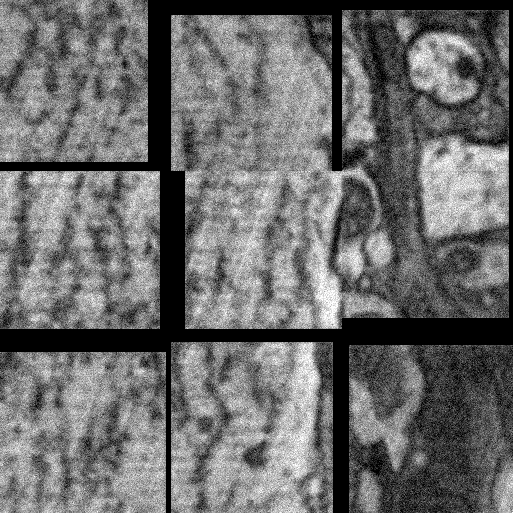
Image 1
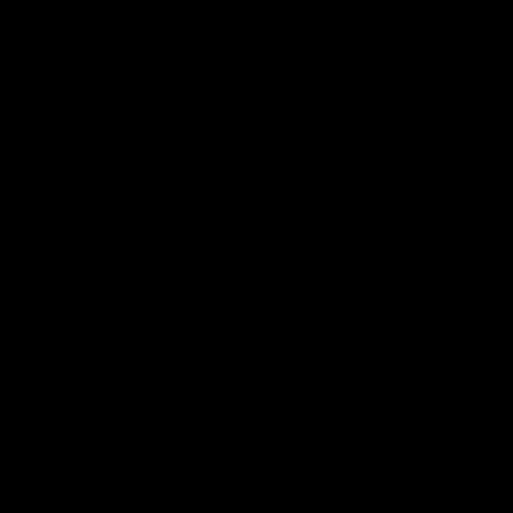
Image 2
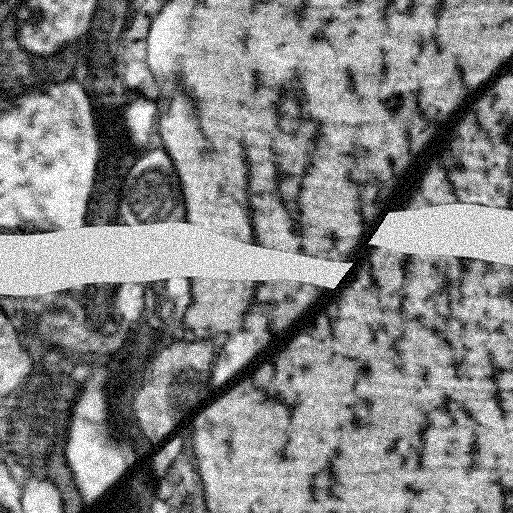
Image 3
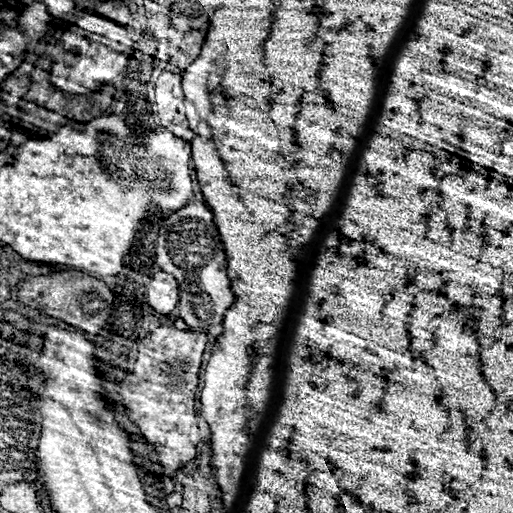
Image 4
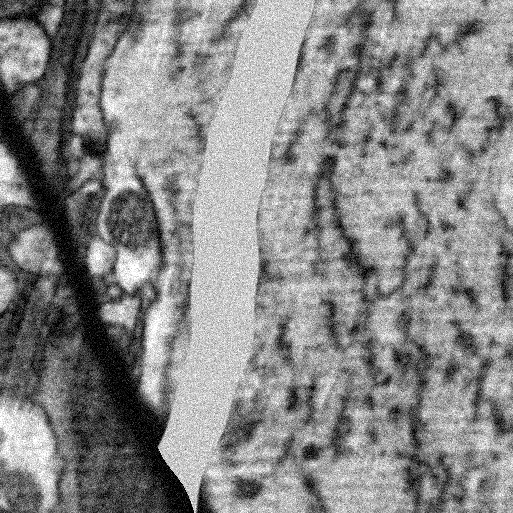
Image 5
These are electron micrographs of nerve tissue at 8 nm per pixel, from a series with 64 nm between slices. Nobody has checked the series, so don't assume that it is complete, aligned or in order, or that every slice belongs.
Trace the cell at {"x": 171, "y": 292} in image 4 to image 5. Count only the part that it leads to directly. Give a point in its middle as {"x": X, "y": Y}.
{"x": 101, "y": 256}

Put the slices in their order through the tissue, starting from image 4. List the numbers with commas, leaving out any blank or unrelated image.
4, 3, 1, 5

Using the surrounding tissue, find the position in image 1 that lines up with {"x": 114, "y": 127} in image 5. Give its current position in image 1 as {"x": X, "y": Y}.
{"x": 323, "y": 144}

